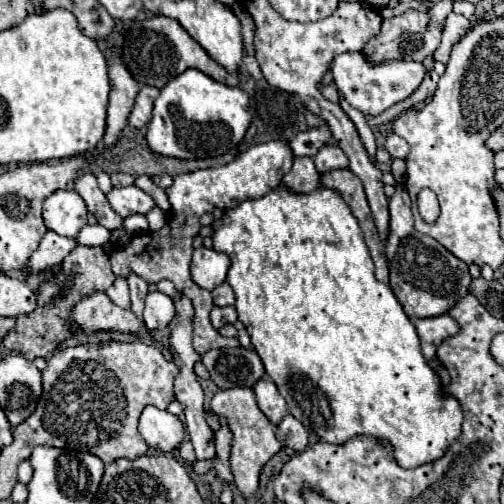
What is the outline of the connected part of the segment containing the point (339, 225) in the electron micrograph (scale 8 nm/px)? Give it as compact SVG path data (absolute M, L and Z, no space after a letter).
M282 184L262 198L242 200L242 202L238 202L236 208L224 210L222 218L212 222L212 242L214 242L212 248L216 252L228 254L228 258L232 262L228 268L226 282L232 286L232 290L236 294L234 308L238 312L238 320L244 324L244 328L250 334L254 350L258 352L258 356L264 362L268 378L276 384L276 388L278 388L280 396L286 400L292 416L300 418L300 422L304 422L304 426L310 426L318 434L320 440L330 442L330 444L342 444L348 438L360 436L360 434L388 440L394 446L396 462L402 468L416 468L420 464L434 462L436 458L440 458L446 452L446 448L460 436L464 414L462 414L458 400L442 396L442 382L440 382L438 374L428 366L426 358L420 352L420 340L416 336L414 324L402 310L402 306L396 300L390 286L386 286L374 278L374 264L368 254L368 246L364 242L358 220L352 216L346 202L340 198L340 194L336 194L336 190L328 190L328 188L320 186L318 190L314 190L310 194L298 194Z

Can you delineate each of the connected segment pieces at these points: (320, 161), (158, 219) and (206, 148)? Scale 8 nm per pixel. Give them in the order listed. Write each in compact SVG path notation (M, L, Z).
M326 144L316 156L314 156L314 162L316 162L316 168L318 172L328 172L328 170L336 170L336 168L344 168L344 158L346 154L336 146L336 144Z
M154 208L152 212L148 212L146 218L150 222L150 232L156 232L156 230L160 230L166 224L166 218L164 218L164 214L162 214L160 208Z
M190 68L182 74L178 74L176 78L172 78L162 90L160 96L154 102L154 110L152 110L152 120L148 124L148 132L146 132L146 140L150 144L150 148L156 154L162 156L172 156L172 158L212 158L212 156L220 156L224 152L228 152L230 148L234 148L246 134L252 114L250 114L250 98L242 88L232 88L226 84L220 84L212 78L208 78L204 72Z

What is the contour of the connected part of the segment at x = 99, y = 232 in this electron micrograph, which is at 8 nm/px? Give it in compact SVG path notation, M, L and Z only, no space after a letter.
M96 224L96 226L84 226L78 232L76 240L80 244L84 244L84 246L102 246L102 244L106 244L110 240L110 232L104 226L100 226L100 224Z

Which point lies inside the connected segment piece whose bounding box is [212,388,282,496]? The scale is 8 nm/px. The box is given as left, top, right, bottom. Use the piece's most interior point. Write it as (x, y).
(254, 444)

